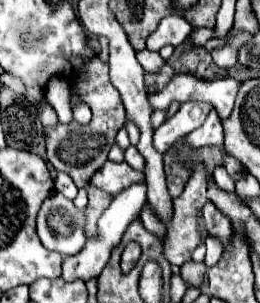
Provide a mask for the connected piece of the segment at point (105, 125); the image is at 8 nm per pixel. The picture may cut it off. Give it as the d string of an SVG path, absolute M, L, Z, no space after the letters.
M98 57L86 65L86 75L84 79L80 79L80 83L76 83L76 89L80 91L82 101L92 109L92 123L82 127L80 123L72 121L70 125L58 123L52 131L46 129L46 155L56 171L68 173L74 179L76 187L82 189L88 185L92 173L98 171L108 159L108 151L114 145L114 137L124 125L126 115L120 93L108 79L108 65L102 63Z

